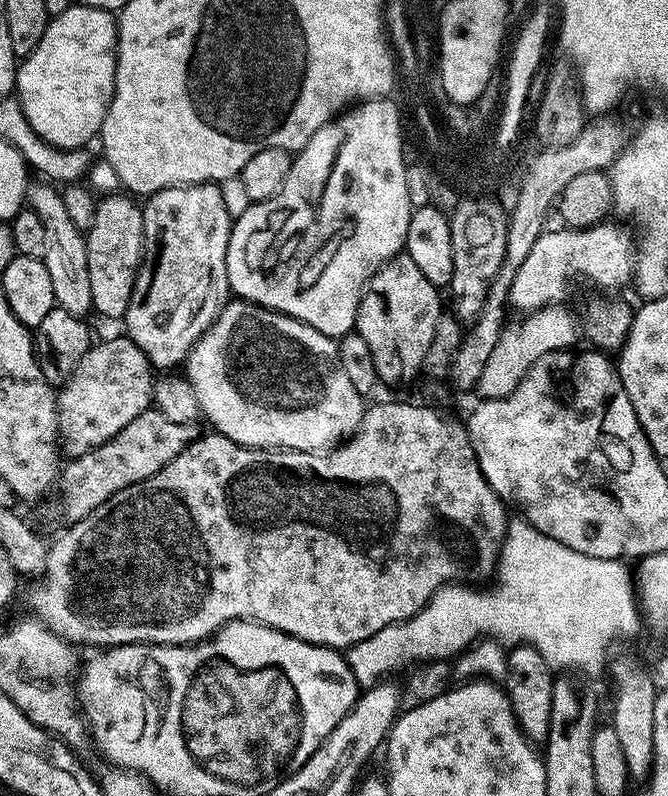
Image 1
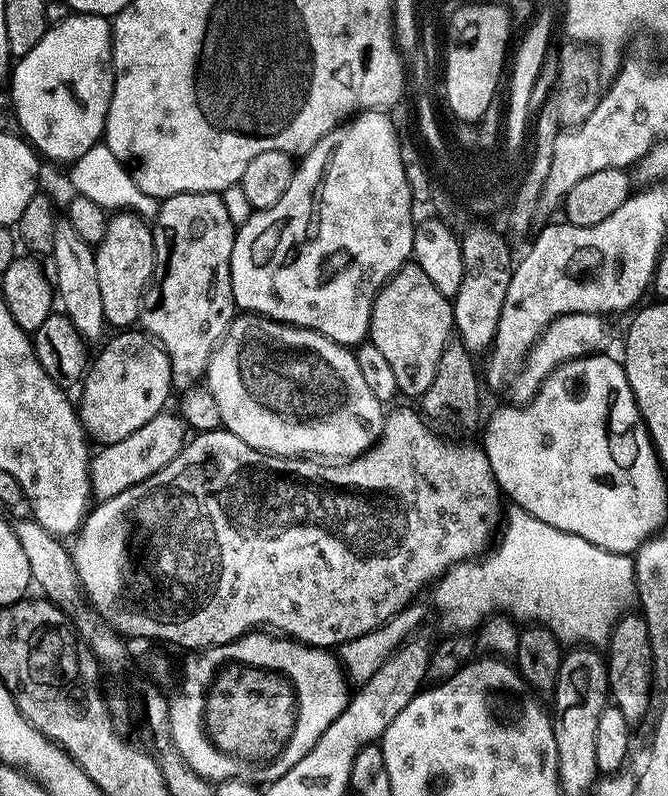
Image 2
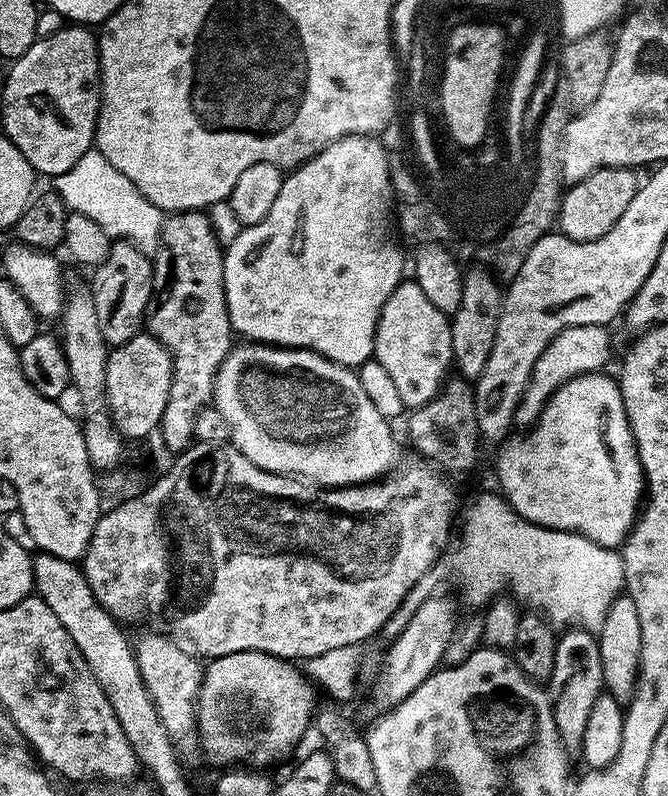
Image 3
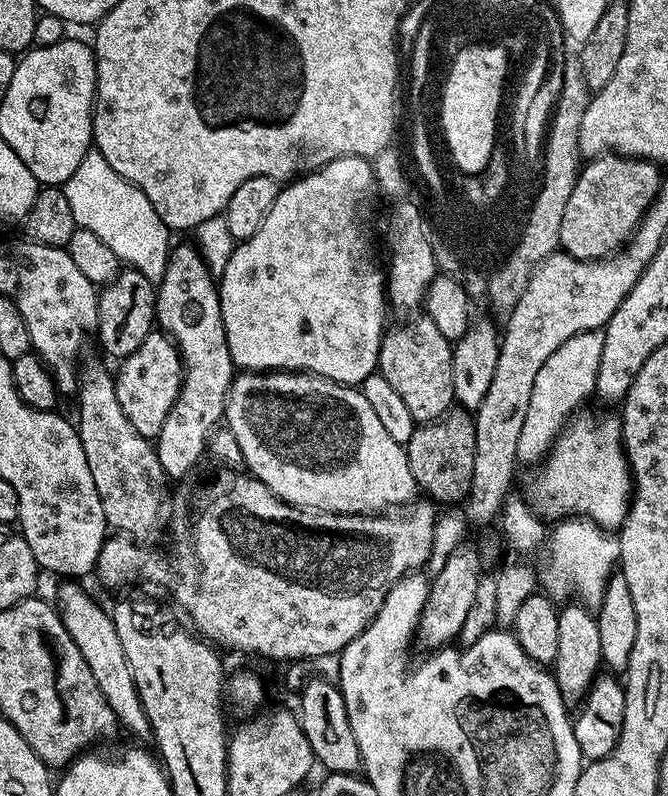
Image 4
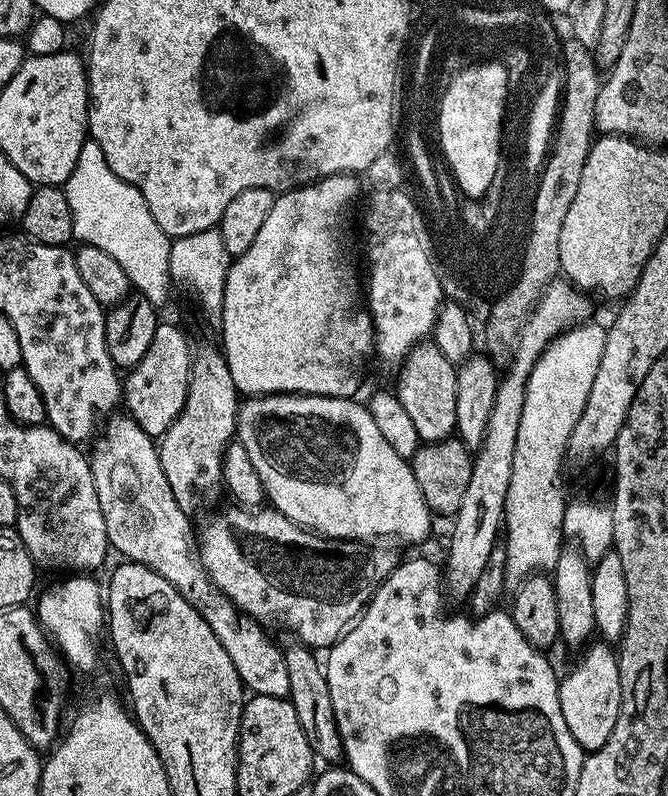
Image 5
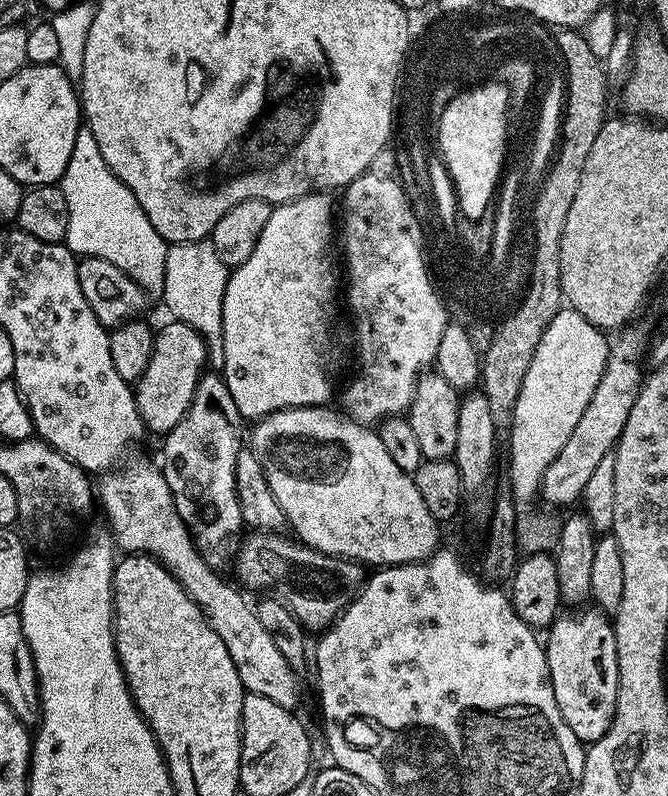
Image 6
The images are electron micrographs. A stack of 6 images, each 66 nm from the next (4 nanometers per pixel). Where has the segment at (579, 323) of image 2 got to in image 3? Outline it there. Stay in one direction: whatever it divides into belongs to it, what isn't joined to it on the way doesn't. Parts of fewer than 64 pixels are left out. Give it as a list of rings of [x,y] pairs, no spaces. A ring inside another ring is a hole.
[[[595,324],[576,326],[559,332],[550,342],[550,346],[546,346],[542,358],[538,358],[534,366],[530,382],[526,386],[523,398],[520,399],[516,420],[524,423],[524,426],[535,424],[544,404],[567,380],[573,380],[575,376],[584,376],[588,372],[601,371],[612,352],[612,340],[608,337],[608,331],[605,325]]]

